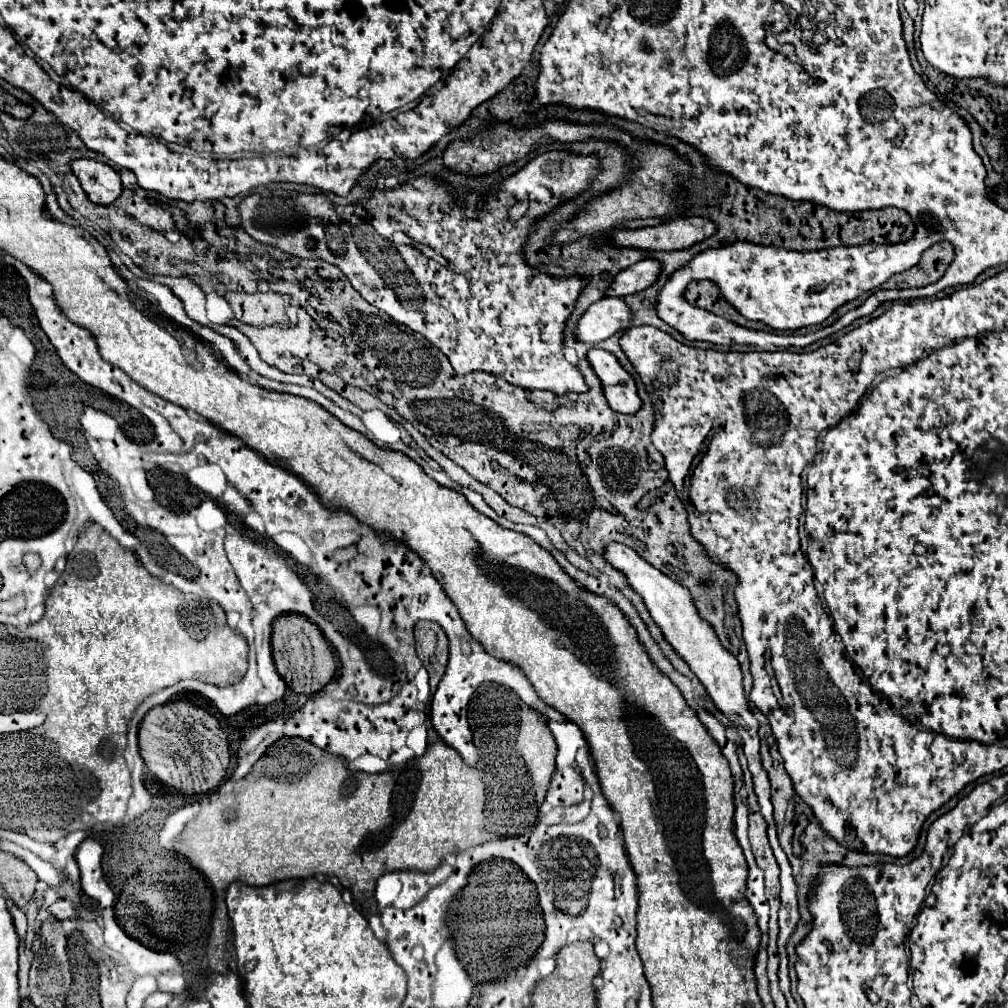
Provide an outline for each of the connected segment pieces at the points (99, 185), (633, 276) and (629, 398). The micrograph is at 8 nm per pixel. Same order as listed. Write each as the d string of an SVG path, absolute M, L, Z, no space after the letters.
M76 159L72 163L72 173L78 177L92 203L112 205L122 193L120 175L106 163L94 159Z
M652 257L642 259L634 265L630 265L628 269L624 269L622 273L618 273L618 277L614 279L614 285L610 285L606 295L626 297L626 295L644 291L644 289L648 289L650 285L656 283L660 273L662 273L662 263L660 261L656 261Z
M590 349L588 361L600 377L608 405L624 415L636 415L642 409L634 377L620 365L614 353L604 349Z

